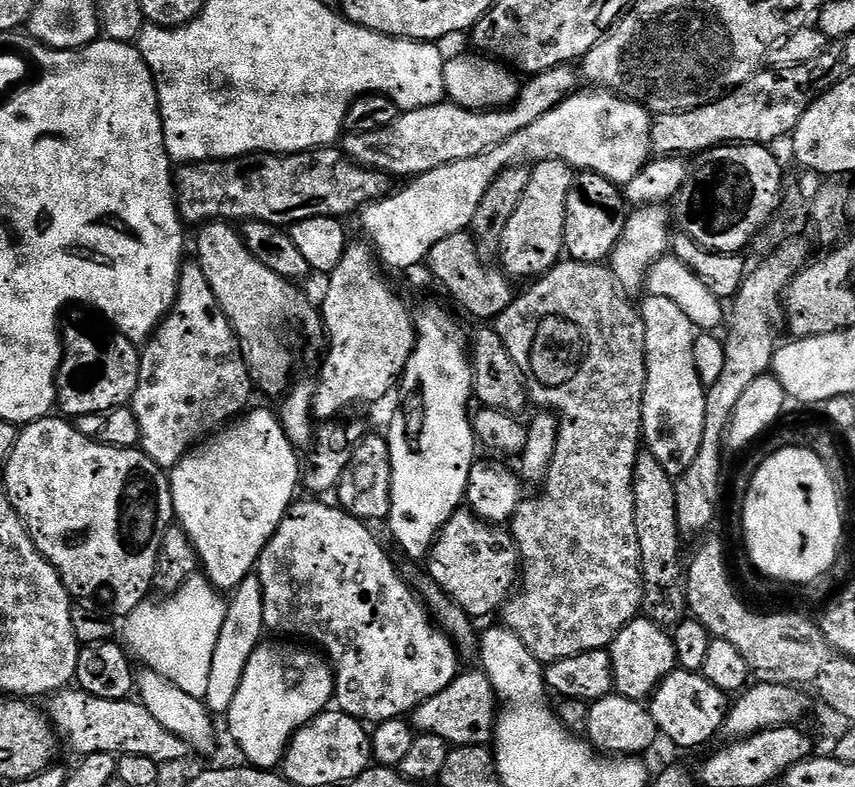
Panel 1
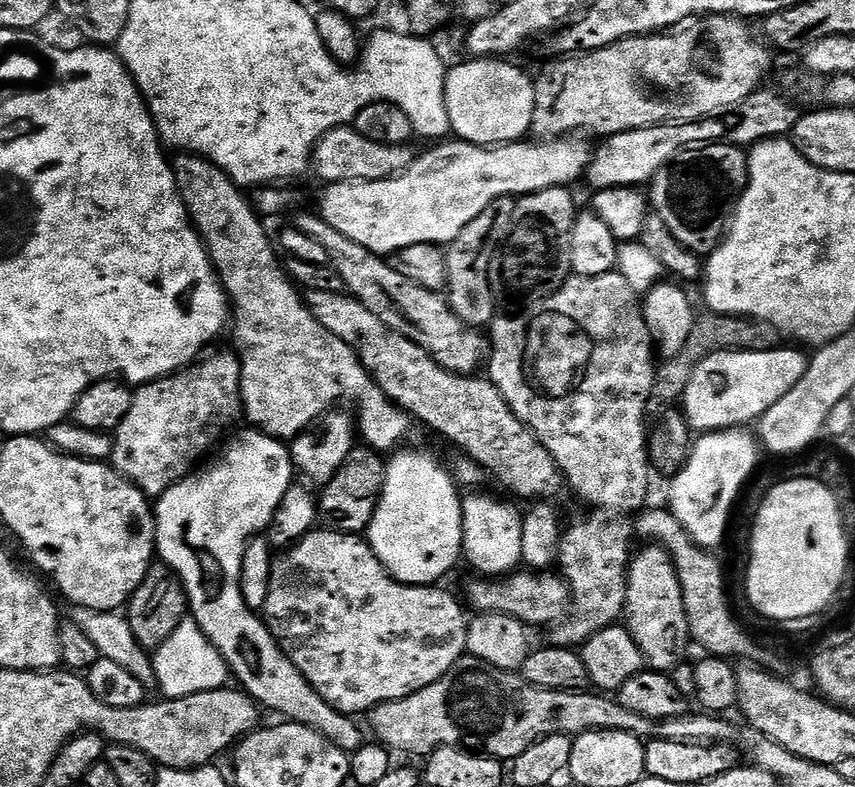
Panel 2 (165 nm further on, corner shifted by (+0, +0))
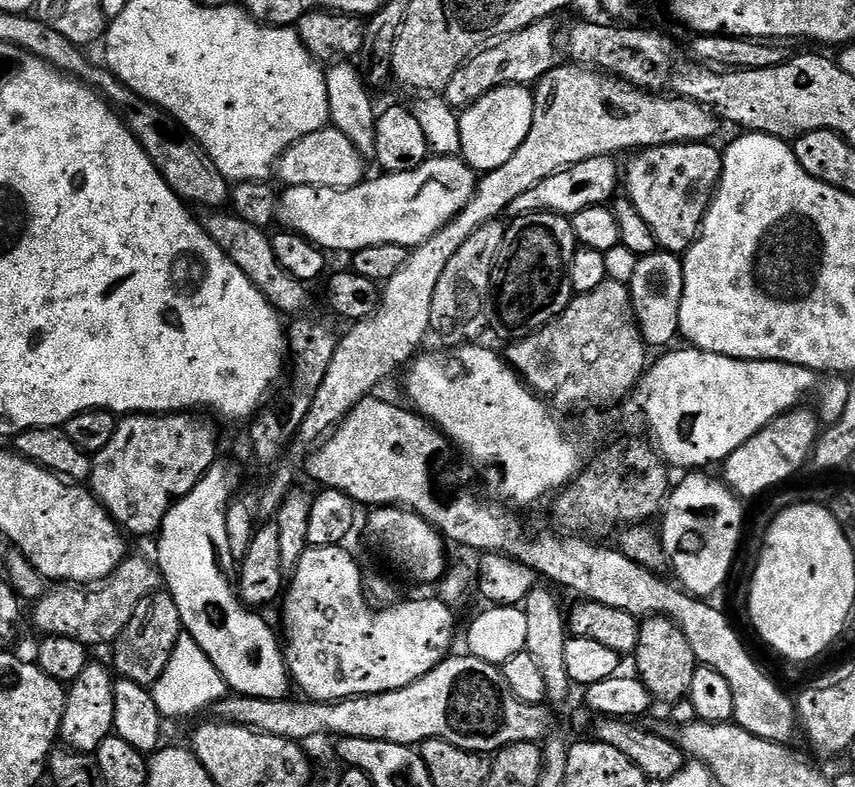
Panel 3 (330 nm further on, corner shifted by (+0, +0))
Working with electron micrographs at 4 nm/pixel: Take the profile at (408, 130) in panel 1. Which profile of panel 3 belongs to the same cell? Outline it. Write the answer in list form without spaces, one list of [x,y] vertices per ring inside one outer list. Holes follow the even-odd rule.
[[[326,126],[322,130],[318,130],[314,134],[306,134],[306,138],[302,138],[283,152],[280,156],[278,165],[278,180],[280,176],[281,185],[293,188],[294,186],[326,186],[327,188],[353,188],[364,183],[366,173],[364,173],[364,164],[366,157],[354,146],[354,142],[350,142],[350,138],[346,138],[346,134],[342,134],[342,130]]]

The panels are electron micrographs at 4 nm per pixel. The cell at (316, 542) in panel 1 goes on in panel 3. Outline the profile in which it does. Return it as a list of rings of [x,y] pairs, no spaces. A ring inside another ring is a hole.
[[[309,546],[291,573],[282,598],[283,639],[286,641],[286,659],[291,679],[295,687],[297,684],[304,691],[301,693],[307,699],[317,702],[349,700],[351,696],[377,696],[410,686],[448,659],[453,651],[452,639],[456,636],[453,605],[439,598],[404,598],[391,606],[373,606],[366,595],[365,573],[360,573],[355,558],[346,549],[344,546]]]

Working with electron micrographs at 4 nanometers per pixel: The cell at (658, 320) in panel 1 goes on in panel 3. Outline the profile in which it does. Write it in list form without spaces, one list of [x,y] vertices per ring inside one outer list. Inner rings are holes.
[[[657,250],[637,259],[634,266],[634,278],[630,285],[632,309],[636,315],[636,324],[649,349],[667,349],[671,345],[668,343],[680,336],[680,307],[683,289],[684,262],[679,255]]]

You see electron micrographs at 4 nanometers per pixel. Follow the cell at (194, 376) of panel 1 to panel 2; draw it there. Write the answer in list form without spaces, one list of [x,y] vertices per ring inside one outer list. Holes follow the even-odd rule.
[[[229,350],[207,356],[197,359],[170,376],[139,385],[132,393],[130,414],[126,414],[126,418],[122,418],[120,425],[114,429],[110,461],[112,467],[137,484],[150,498],[160,497],[163,492],[170,490],[170,486],[193,475],[197,467],[195,464],[244,416],[244,403],[240,393],[242,370],[239,355]]]

